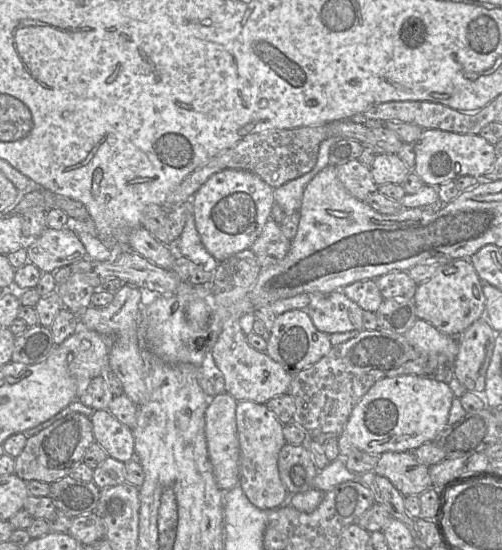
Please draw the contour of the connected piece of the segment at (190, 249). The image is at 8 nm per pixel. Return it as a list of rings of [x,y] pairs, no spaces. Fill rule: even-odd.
[[[193,214],[187,217],[185,227],[174,249],[180,256],[190,259],[204,270],[213,272],[219,262],[206,250],[196,229]]]

